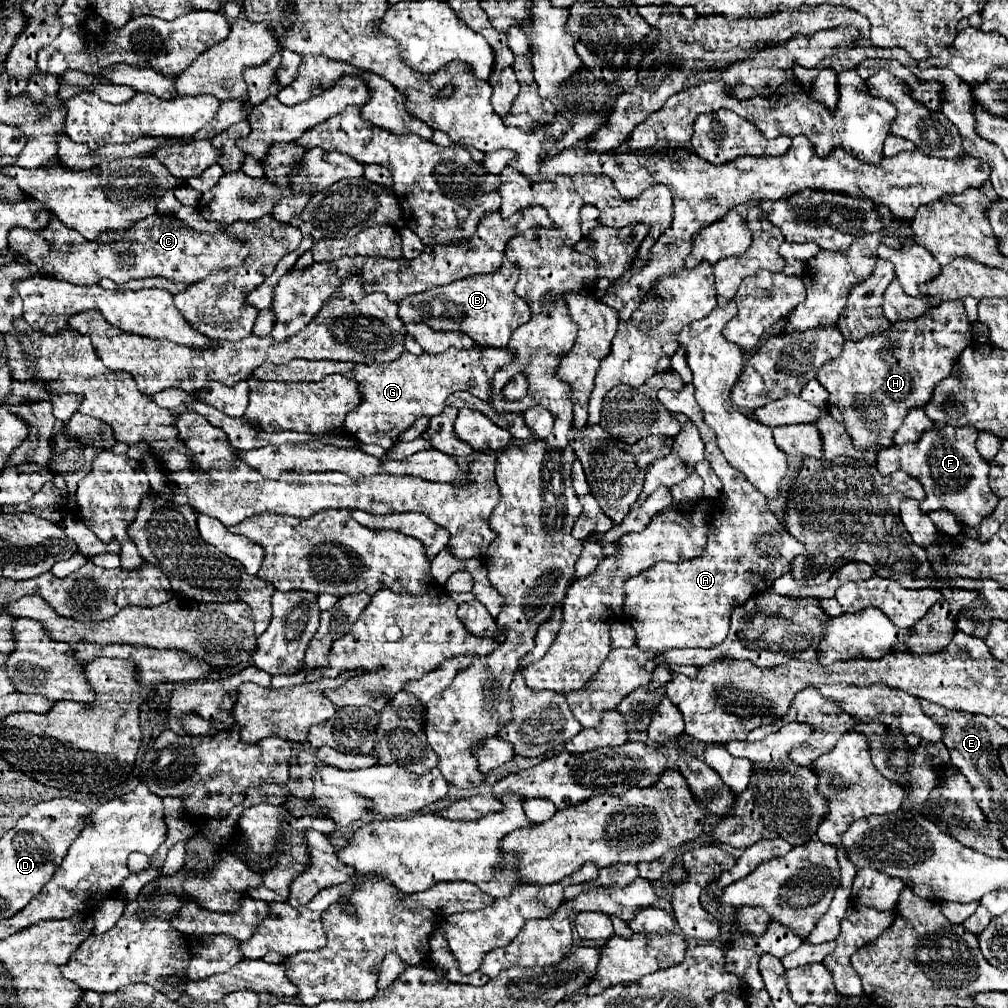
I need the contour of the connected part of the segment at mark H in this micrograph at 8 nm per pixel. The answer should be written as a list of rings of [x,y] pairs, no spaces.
[[[950,301],[930,309],[916,321],[892,325],[886,335],[872,335],[858,343],[844,341],[842,355],[824,363],[816,379],[830,393],[830,415],[850,427],[858,449],[866,451],[872,445],[890,447],[906,411],[930,401],[936,383],[950,375],[960,353],[972,343],[972,325],[964,305]]]

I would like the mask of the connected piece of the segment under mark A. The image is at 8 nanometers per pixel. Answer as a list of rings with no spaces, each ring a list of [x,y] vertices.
[[[684,385],[680,391],[662,389],[658,393],[658,399],[664,403],[664,407],[670,413],[682,413],[690,421],[696,423],[700,437],[706,445],[706,459],[710,461],[712,469],[716,471],[718,479],[722,481],[722,507],[714,511],[712,523],[710,523],[710,539],[706,545],[706,551],[702,557],[686,561],[686,563],[656,563],[650,571],[644,571],[638,577],[630,577],[624,585],[626,597],[624,597],[624,617],[636,631],[636,641],[642,651],[666,651],[666,649],[684,649],[684,647],[716,647],[722,643],[728,635],[730,615],[734,607],[746,603],[746,599],[766,591],[772,587],[772,583],[790,571],[792,559],[802,553],[802,543],[796,541],[792,535],[788,535],[786,527],[778,517],[770,511],[766,497],[748,481],[740,471],[734,471],[730,463],[726,463],[722,451],[716,445],[714,431],[704,423],[702,409],[698,407],[694,399],[694,385]]]

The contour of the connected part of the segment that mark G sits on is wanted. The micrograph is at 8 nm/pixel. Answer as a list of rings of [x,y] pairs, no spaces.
[[[472,347],[472,349],[448,349],[444,353],[422,353],[412,355],[406,353],[394,363],[380,363],[380,365],[358,365],[350,361],[334,363],[334,361],[293,359],[286,365],[264,363],[254,371],[252,377],[260,381],[322,381],[326,375],[340,373],[350,379],[356,379],[362,387],[364,401],[360,407],[354,409],[352,415],[346,415],[344,429],[356,435],[362,443],[376,443],[384,449],[392,447],[398,441],[398,435],[406,431],[416,419],[420,417],[434,417],[442,411],[444,401],[448,395],[456,391],[468,391],[474,397],[488,403],[492,379],[498,369],[508,365],[514,359],[512,349],[494,349],[494,347]]]

